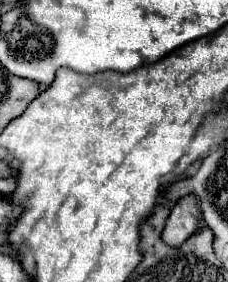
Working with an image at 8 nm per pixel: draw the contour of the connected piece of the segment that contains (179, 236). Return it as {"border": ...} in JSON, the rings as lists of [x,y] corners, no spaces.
{"border":[[[185,195],[171,209],[161,239],[171,247],[179,247],[199,229],[199,225],[201,225],[201,211],[197,207],[197,199],[195,195]]]}

